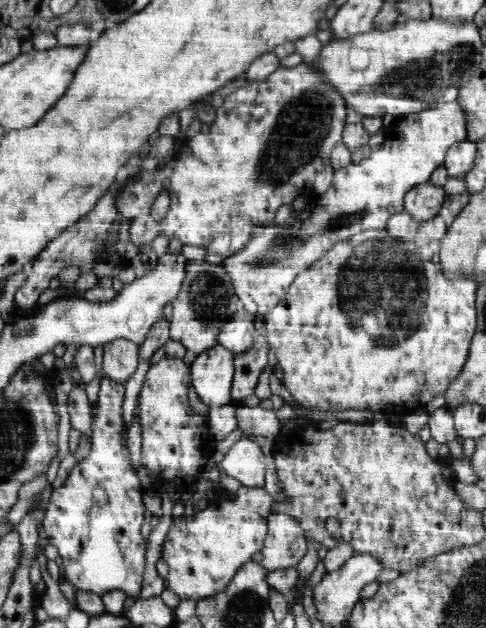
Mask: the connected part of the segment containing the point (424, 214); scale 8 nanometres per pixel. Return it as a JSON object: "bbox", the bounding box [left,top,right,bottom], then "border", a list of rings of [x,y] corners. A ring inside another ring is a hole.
{"bbox":[404,183,446,222],"border":[[[423,183],[413,187],[404,196],[404,211],[416,221],[423,222],[440,214],[443,198],[446,193],[443,187]]]}

